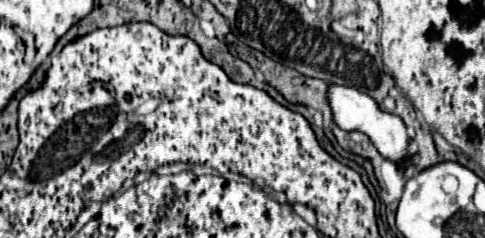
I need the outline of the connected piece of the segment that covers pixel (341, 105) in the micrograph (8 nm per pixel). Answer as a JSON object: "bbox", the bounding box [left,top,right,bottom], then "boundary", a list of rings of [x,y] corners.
{"bbox":[329,85,409,159],"boundary":[[[331,85],[329,87],[329,105],[333,109],[333,121],[345,129],[345,131],[363,131],[373,145],[379,149],[379,153],[387,159],[399,159],[405,151],[407,151],[407,143],[409,137],[405,133],[405,125],[403,121],[393,115],[393,113],[385,113],[375,99],[371,99],[367,93],[355,89],[355,87],[343,87],[343,85]]]}

